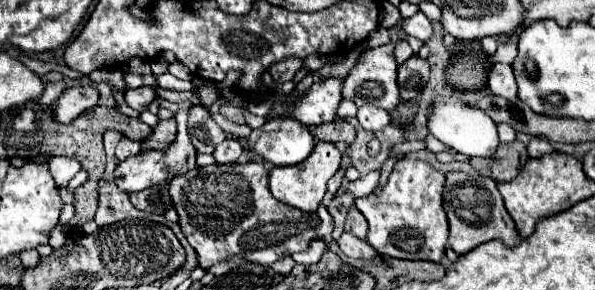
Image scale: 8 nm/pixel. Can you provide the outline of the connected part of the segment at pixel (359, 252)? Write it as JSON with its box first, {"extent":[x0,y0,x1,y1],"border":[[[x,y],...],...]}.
{"extent":[337,233,377,259],"border":[[[343,233],[337,239],[337,243],[339,243],[339,249],[353,259],[373,259],[377,255],[377,251],[373,251],[373,247],[367,241],[357,239],[355,235],[349,235],[349,233]]]}

